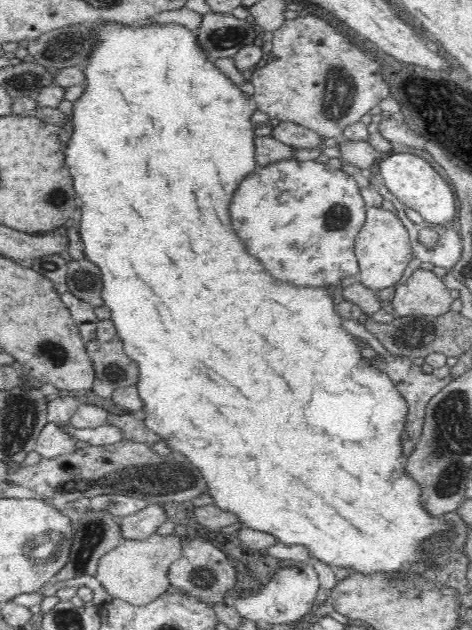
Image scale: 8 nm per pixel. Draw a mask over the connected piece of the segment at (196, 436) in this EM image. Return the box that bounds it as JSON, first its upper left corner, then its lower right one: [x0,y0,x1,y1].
[65,22,444,573]

